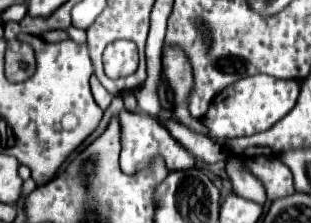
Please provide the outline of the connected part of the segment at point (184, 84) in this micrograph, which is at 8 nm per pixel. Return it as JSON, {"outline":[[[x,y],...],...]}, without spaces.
{"outline":[[[165,47],[163,65],[165,65],[167,81],[169,81],[171,89],[175,91],[175,97],[177,97],[177,109],[173,113],[175,119],[179,119],[181,123],[185,123],[193,131],[205,135],[205,127],[201,127],[201,123],[197,119],[193,119],[189,115],[189,111],[187,111],[187,95],[189,95],[191,83],[193,83],[191,67],[187,63],[187,57],[177,47]]]}

